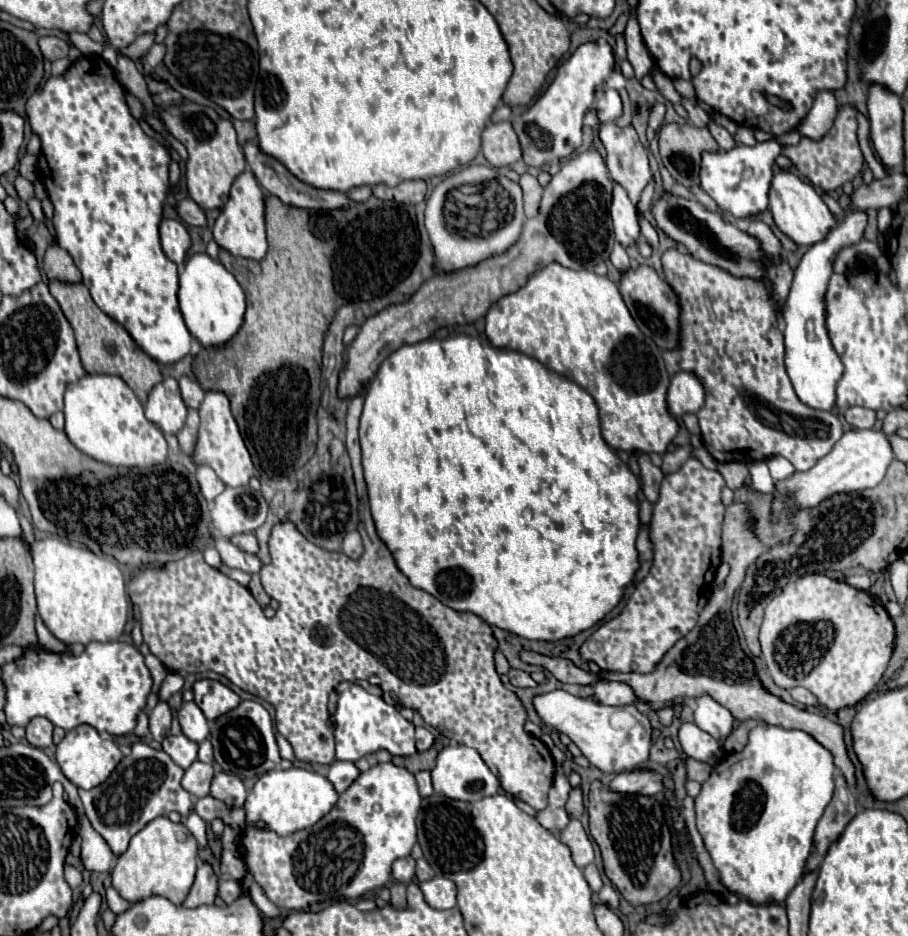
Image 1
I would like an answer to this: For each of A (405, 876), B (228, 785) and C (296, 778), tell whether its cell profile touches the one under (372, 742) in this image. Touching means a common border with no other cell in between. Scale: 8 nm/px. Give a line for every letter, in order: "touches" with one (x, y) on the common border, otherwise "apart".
A: apart
B: apart
C: apart

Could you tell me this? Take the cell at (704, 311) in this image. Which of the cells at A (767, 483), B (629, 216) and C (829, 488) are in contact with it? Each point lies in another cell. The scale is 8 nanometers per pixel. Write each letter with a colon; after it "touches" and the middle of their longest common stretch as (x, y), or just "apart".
A: touches (756, 460)
B: apart
C: touches (821, 457)

